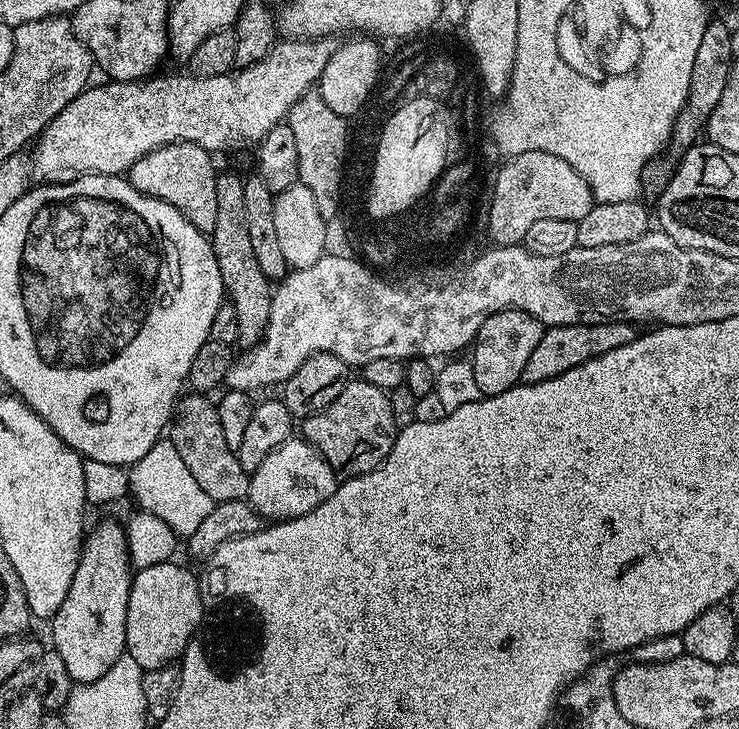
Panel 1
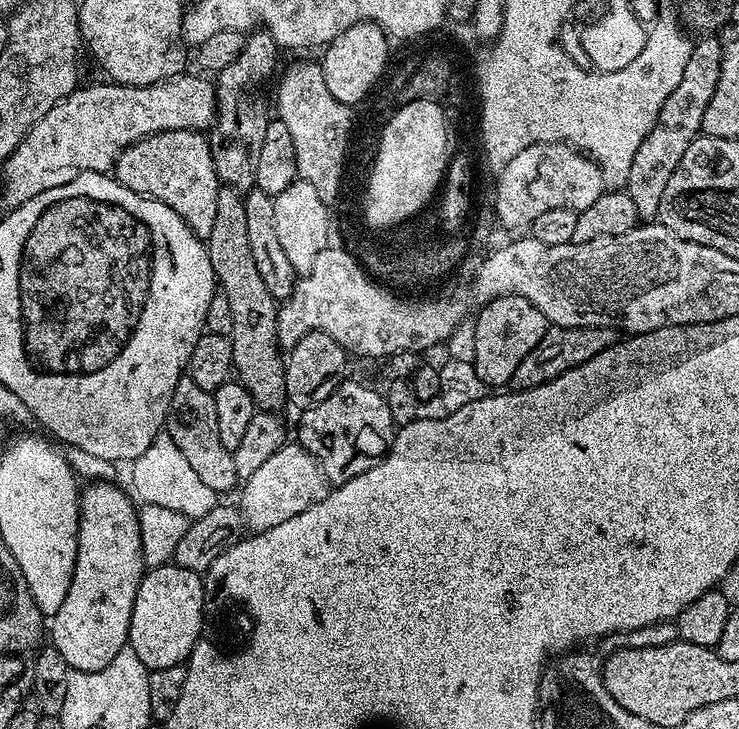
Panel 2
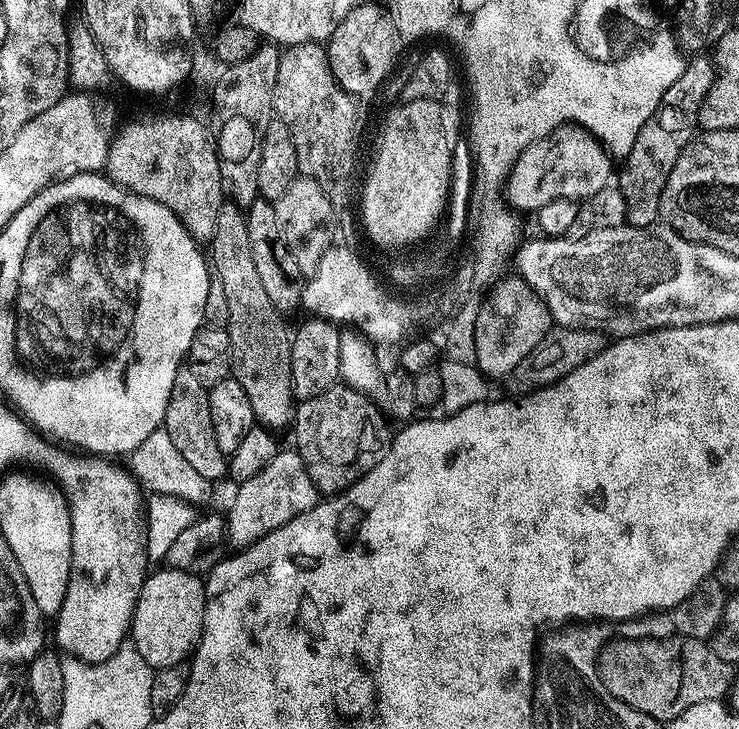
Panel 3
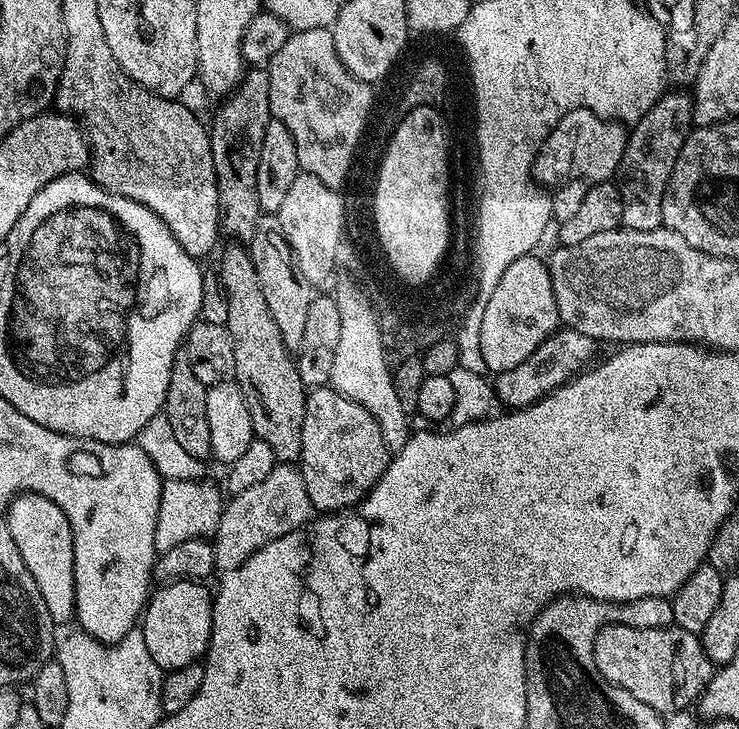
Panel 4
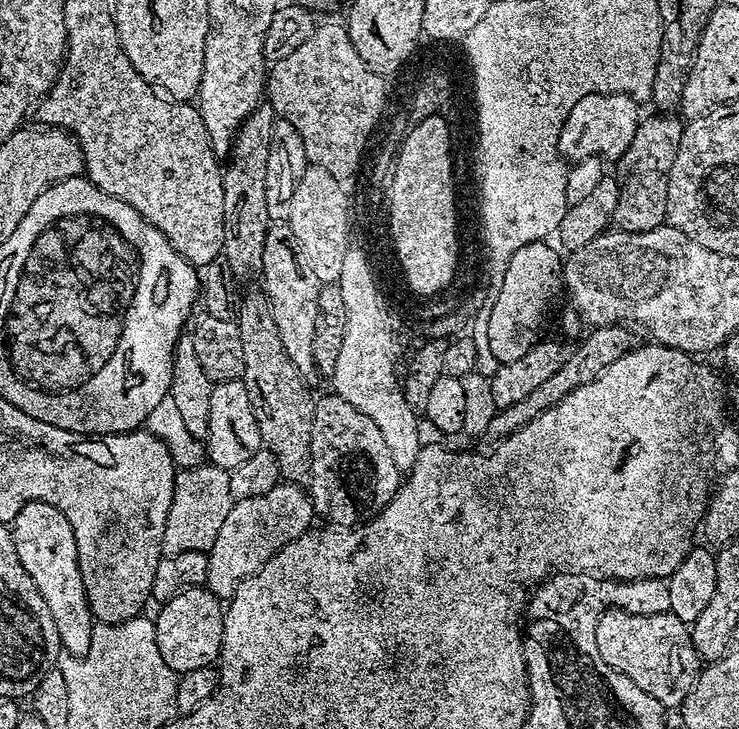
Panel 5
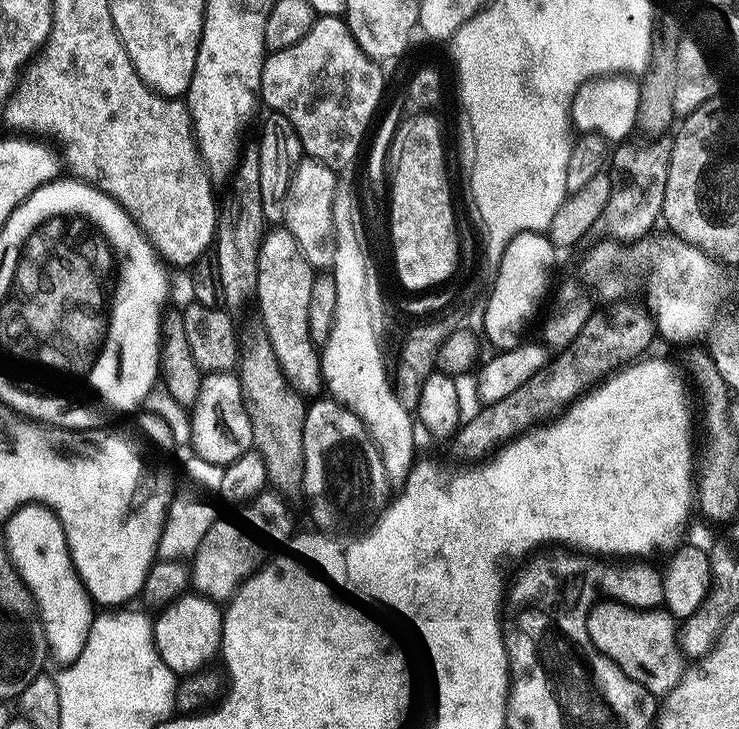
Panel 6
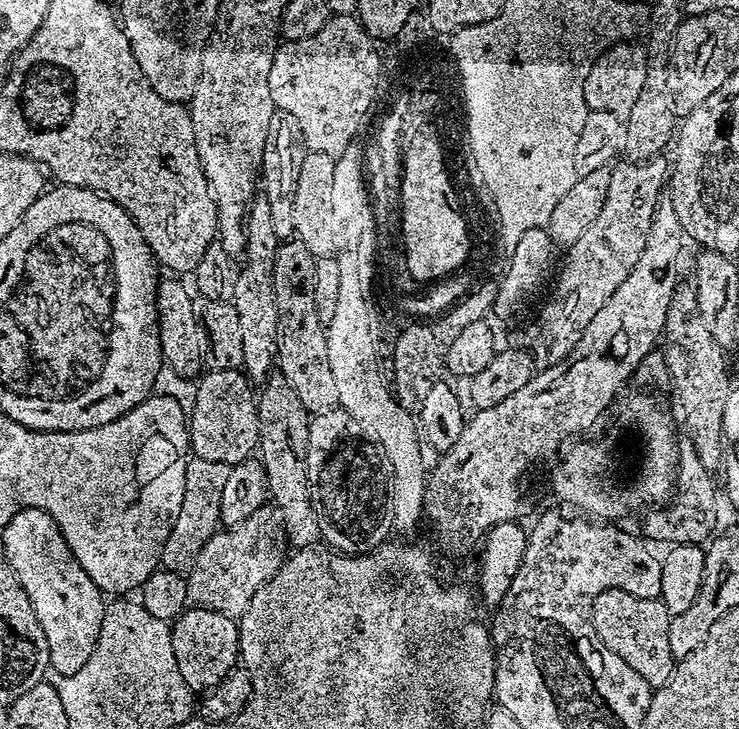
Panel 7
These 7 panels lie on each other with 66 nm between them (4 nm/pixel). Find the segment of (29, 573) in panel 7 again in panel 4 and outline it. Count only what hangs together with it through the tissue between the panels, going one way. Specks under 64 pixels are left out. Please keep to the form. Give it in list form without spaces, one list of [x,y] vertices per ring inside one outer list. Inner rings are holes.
[[[36,492],[17,494],[7,505],[6,519],[10,538],[14,538],[14,546],[18,546],[18,554],[22,554],[22,562],[26,562],[26,570],[40,591],[39,603],[48,611],[48,616],[58,623],[64,624],[73,619],[76,611],[74,598],[74,542],[70,522],[66,514],[50,498],[40,496]]]

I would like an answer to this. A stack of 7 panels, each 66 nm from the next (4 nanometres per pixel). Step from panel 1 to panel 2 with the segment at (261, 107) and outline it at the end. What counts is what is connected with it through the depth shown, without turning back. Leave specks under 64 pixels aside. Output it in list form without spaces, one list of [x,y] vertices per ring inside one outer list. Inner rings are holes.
[[[188,75],[171,76],[161,84],[150,86],[130,86],[115,82],[92,84],[89,88],[77,86],[69,96],[59,100],[49,112],[38,118],[38,122],[24,135],[22,142],[18,142],[18,146],[9,154],[8,159],[3,161],[4,200],[8,203],[7,207],[14,209],[22,206],[38,194],[54,190],[54,186],[62,186],[78,178],[82,172],[111,173],[115,169],[116,159],[128,145],[135,144],[145,136],[152,136],[155,132],[183,128],[211,129],[217,116],[216,89],[213,81]]]

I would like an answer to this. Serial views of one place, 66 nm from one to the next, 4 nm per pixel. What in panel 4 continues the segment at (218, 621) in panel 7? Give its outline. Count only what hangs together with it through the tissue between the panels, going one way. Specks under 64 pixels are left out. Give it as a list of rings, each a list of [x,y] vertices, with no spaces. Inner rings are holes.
[[[194,580],[164,582],[151,593],[148,603],[144,605],[144,645],[161,670],[184,668],[197,663],[207,652],[208,640],[212,636],[213,593],[209,589],[207,592],[204,586]]]

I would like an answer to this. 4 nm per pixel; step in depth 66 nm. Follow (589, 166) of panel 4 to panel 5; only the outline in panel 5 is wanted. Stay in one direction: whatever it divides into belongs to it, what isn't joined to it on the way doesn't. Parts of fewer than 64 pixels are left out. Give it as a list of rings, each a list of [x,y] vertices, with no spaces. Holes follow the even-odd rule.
[[[616,90],[586,94],[581,100],[574,102],[574,106],[564,120],[560,131],[559,151],[565,157],[568,155],[569,161],[572,162],[581,160],[583,156],[603,158],[605,161],[609,160],[608,162],[619,160],[626,146],[634,142],[638,123],[636,108],[638,108],[637,101]]]

